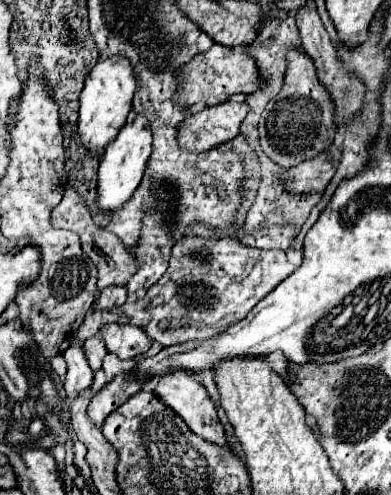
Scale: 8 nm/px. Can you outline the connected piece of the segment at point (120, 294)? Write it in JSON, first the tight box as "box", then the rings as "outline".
{"box":[94,287,126,309],"outline":[[[106,287],[94,307],[100,309],[110,309],[110,307],[120,307],[126,303],[126,287]]]}

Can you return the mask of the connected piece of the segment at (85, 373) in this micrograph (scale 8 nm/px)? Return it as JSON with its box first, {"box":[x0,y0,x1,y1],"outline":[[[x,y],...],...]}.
{"box":[64,341,94,397],"outline":[[[82,341],[72,343],[66,351],[64,351],[66,363],[68,363],[68,375],[66,375],[66,393],[68,397],[74,397],[80,389],[88,389],[92,385],[94,379],[94,371],[88,365],[88,359],[82,351]]]}

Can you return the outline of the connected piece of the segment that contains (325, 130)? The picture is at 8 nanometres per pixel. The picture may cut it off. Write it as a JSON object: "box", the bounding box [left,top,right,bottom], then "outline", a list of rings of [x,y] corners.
{"box":[260,49,334,167],"outline":[[[302,49],[288,53],[288,71],[280,95],[276,95],[264,109],[260,119],[262,151],[282,167],[294,167],[318,153],[334,141],[334,105],[330,93],[316,77],[314,63]]]}

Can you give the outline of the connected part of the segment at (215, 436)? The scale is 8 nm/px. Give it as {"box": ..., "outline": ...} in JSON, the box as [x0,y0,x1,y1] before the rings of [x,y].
{"box":[152,371,226,445],"outline":[[[176,371],[176,373],[170,373],[170,375],[162,375],[162,379],[158,379],[156,387],[152,389],[152,393],[158,395],[158,399],[162,397],[162,403],[166,403],[170,409],[174,409],[186,421],[186,425],[190,427],[192,433],[196,433],[196,435],[200,435],[200,437],[216,443],[216,445],[226,445],[224,429],[222,429],[222,425],[218,421],[216,407],[210,401],[204,385],[196,377],[188,377],[182,371]]]}

